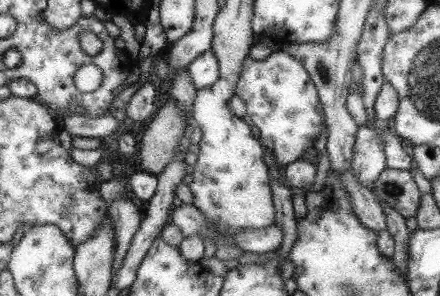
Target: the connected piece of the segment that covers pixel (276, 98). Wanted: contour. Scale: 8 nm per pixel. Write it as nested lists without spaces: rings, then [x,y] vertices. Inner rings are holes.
[[[282,49],[264,60],[254,60],[249,55],[243,64],[236,96],[246,103],[247,115],[261,135],[261,142],[271,149],[276,165],[286,167],[296,160],[304,159],[304,154],[314,146],[323,124],[326,124],[318,89],[310,73],[300,60]]]

